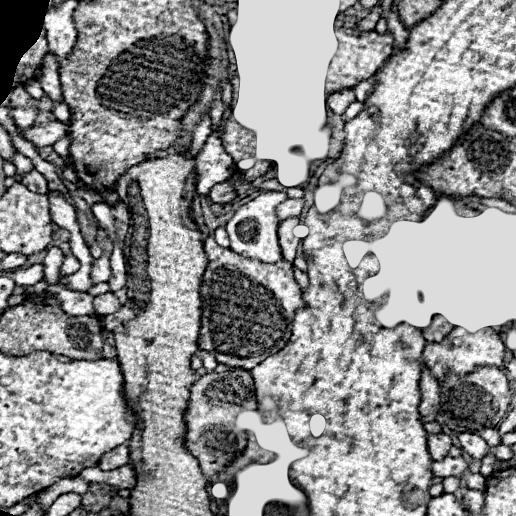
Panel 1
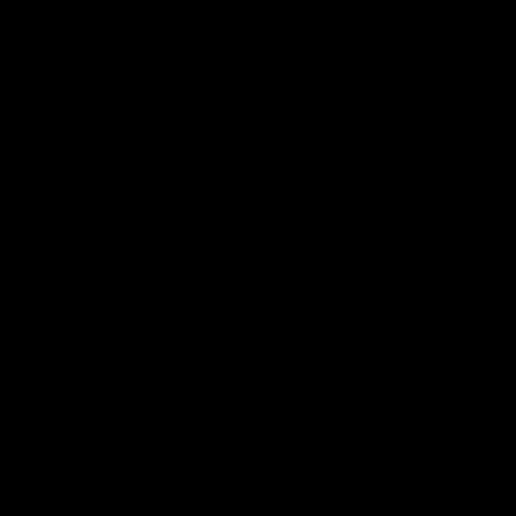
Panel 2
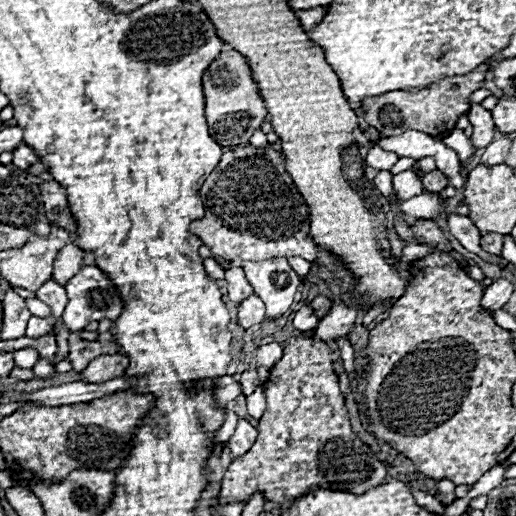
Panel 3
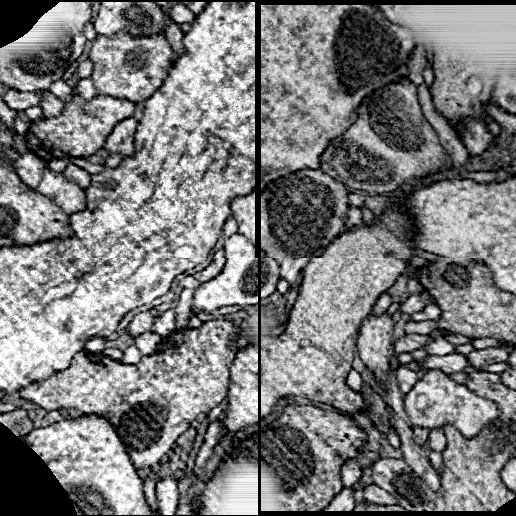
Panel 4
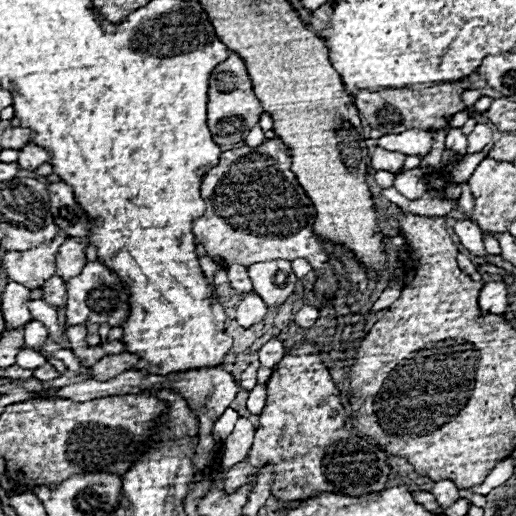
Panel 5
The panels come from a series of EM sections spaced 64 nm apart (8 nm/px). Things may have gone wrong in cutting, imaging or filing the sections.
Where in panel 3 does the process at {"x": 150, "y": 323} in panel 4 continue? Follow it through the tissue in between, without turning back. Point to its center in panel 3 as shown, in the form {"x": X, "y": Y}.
{"x": 228, "y": 389}

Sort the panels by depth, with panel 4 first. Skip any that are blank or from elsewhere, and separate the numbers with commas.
4, 1, 3, 5

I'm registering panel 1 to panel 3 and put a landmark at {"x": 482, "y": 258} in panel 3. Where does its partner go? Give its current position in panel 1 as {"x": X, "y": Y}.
{"x": 52, "y": 171}

